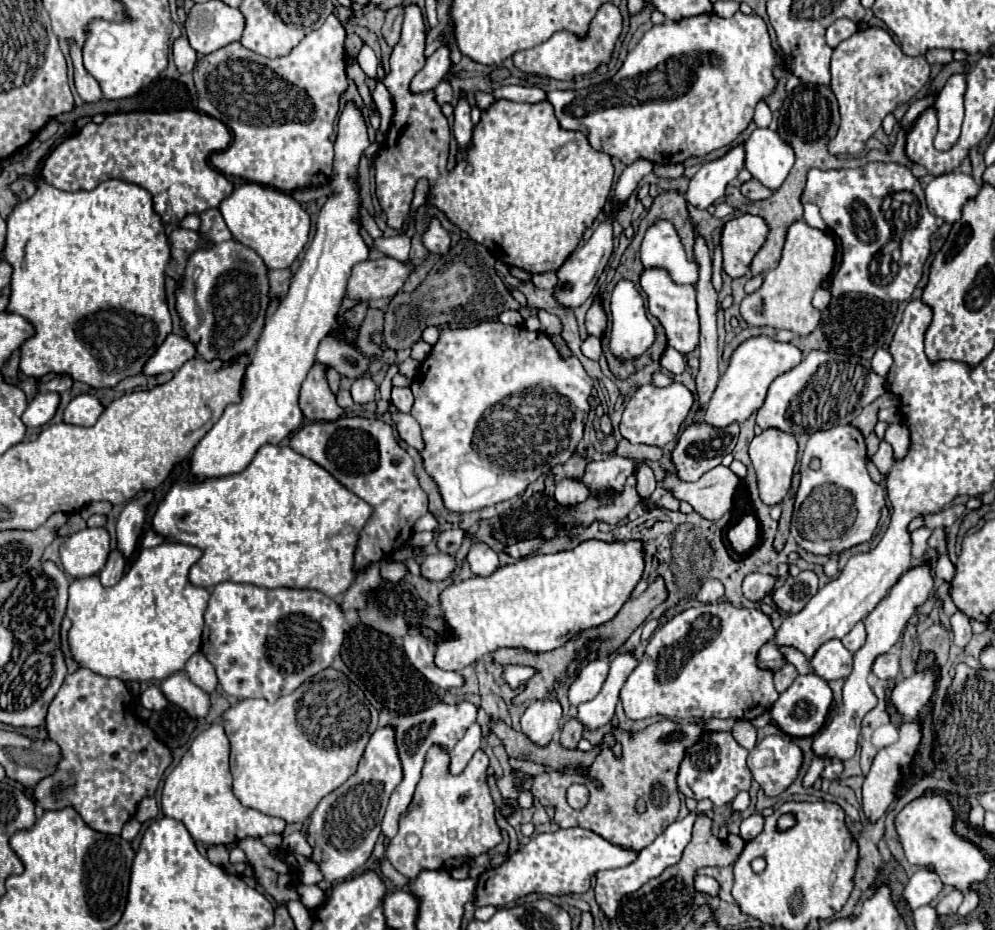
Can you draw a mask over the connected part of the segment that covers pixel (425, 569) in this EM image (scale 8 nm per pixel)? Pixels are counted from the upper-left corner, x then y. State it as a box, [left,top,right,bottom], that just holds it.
[420,552,458,582]

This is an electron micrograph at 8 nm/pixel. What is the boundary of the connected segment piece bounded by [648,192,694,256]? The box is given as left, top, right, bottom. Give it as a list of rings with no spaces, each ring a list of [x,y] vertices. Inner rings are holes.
[[[662,192],[658,198],[654,198],[654,204],[648,212],[650,220],[668,220],[674,224],[686,254],[692,256],[692,246],[694,246],[694,226],[686,210],[686,200],[678,192]]]

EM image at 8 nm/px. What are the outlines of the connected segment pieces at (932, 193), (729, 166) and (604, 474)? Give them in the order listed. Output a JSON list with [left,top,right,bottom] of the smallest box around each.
[[926,172,978,222],[686,144,744,208],[580,456,636,494]]

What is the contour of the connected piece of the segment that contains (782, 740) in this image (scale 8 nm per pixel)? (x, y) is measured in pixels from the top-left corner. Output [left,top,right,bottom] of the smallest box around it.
[748,736,804,796]

